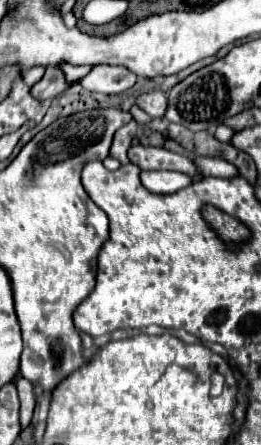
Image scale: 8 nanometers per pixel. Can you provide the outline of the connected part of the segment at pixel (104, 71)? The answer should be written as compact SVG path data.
M99 64L93 66L93 70L81 80L83 88L91 92L101 92L101 94L119 94L129 90L135 84L137 76L127 70L125 66L109 66L109 64Z

